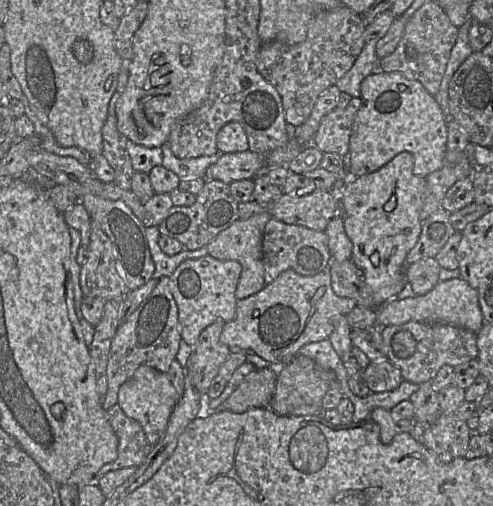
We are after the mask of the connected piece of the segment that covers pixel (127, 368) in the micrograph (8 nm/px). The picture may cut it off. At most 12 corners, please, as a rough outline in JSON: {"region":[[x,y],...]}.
{"region":[[171,278],[120,325],[105,411],[147,365],[169,374],[181,341]]}

